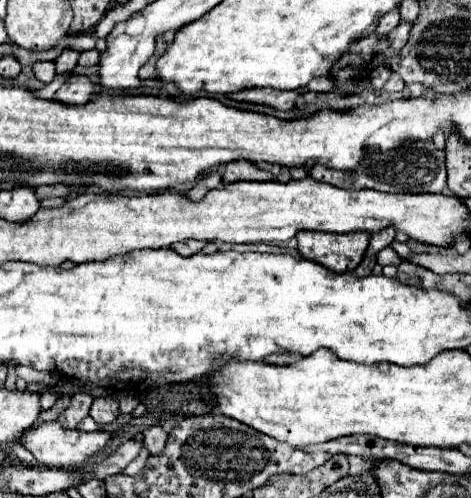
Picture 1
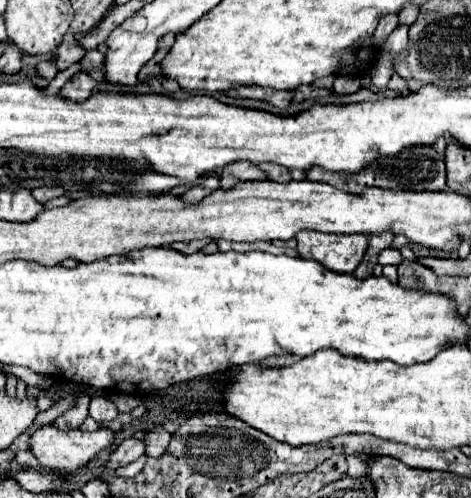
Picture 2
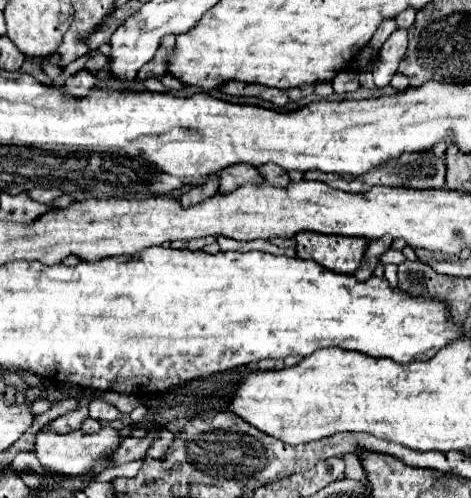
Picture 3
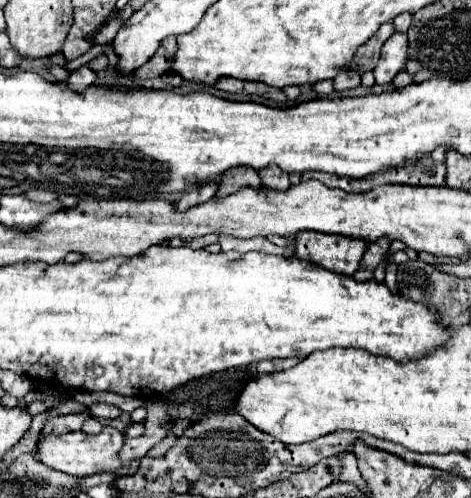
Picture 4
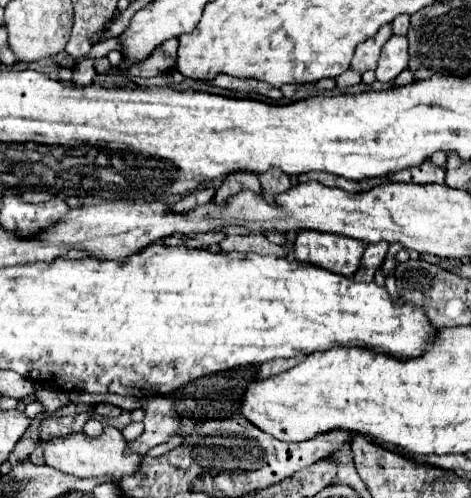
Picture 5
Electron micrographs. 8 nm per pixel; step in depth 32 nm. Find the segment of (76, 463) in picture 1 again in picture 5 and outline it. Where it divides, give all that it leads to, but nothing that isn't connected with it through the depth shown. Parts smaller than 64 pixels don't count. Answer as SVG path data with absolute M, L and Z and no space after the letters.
M106 426L104 432L98 438L84 436L84 432L64 436L58 440L50 440L44 448L44 460L48 466L72 474L78 478L98 478L98 476L112 476L116 482L120 482L124 476L134 476L140 472L144 456L136 456L136 452L128 452L128 442L124 440L122 432L114 426Z

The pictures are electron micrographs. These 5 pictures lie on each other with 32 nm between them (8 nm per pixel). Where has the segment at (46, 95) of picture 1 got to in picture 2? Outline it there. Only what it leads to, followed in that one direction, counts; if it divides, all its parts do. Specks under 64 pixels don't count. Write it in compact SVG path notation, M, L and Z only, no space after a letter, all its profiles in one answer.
M79 62L73 64L68 69L59 72L56 77L50 82L50 84L45 88L48 94L55 94L60 91L62 86L76 73L78 73L82 68Z

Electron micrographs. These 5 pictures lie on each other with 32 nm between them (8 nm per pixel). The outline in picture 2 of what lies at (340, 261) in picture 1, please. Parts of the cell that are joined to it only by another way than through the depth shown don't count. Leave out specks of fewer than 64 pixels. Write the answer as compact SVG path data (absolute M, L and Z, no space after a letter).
M306 230L298 232L296 240L302 258L316 260L324 268L342 274L352 274L368 248L366 236L328 236Z

